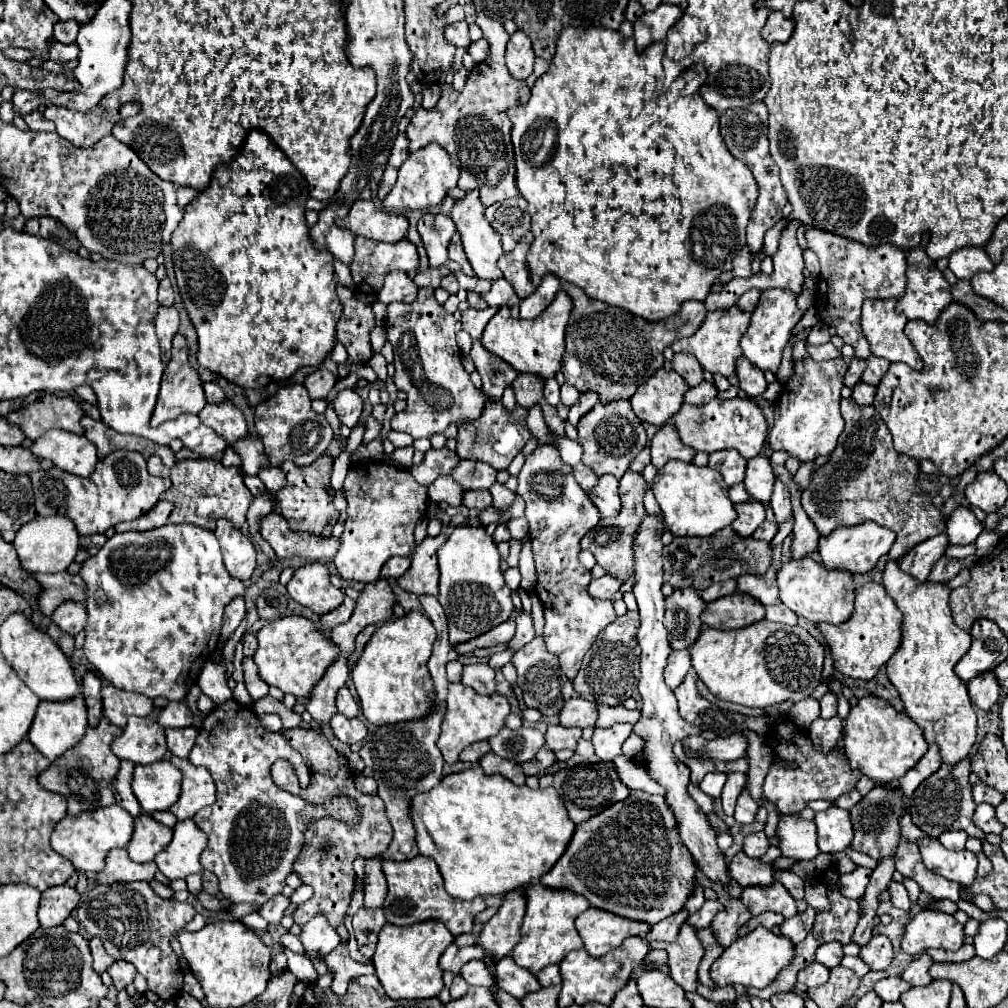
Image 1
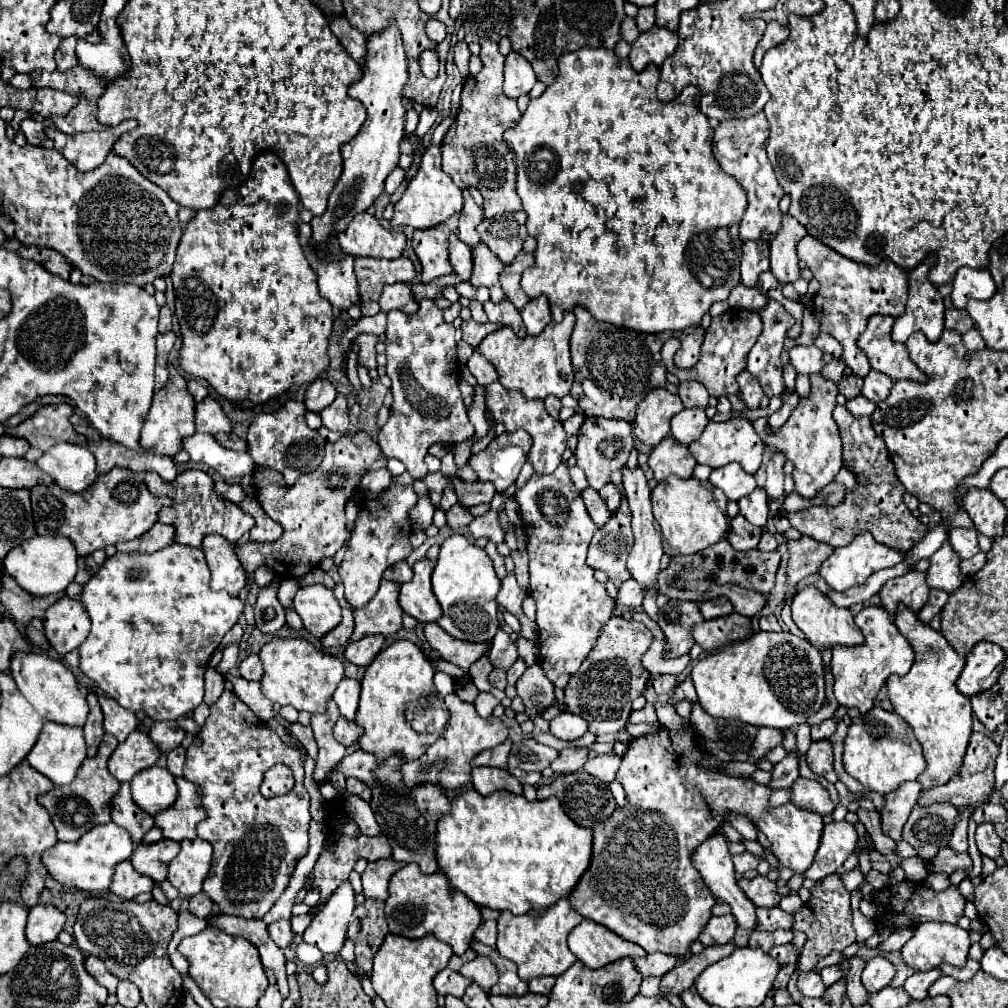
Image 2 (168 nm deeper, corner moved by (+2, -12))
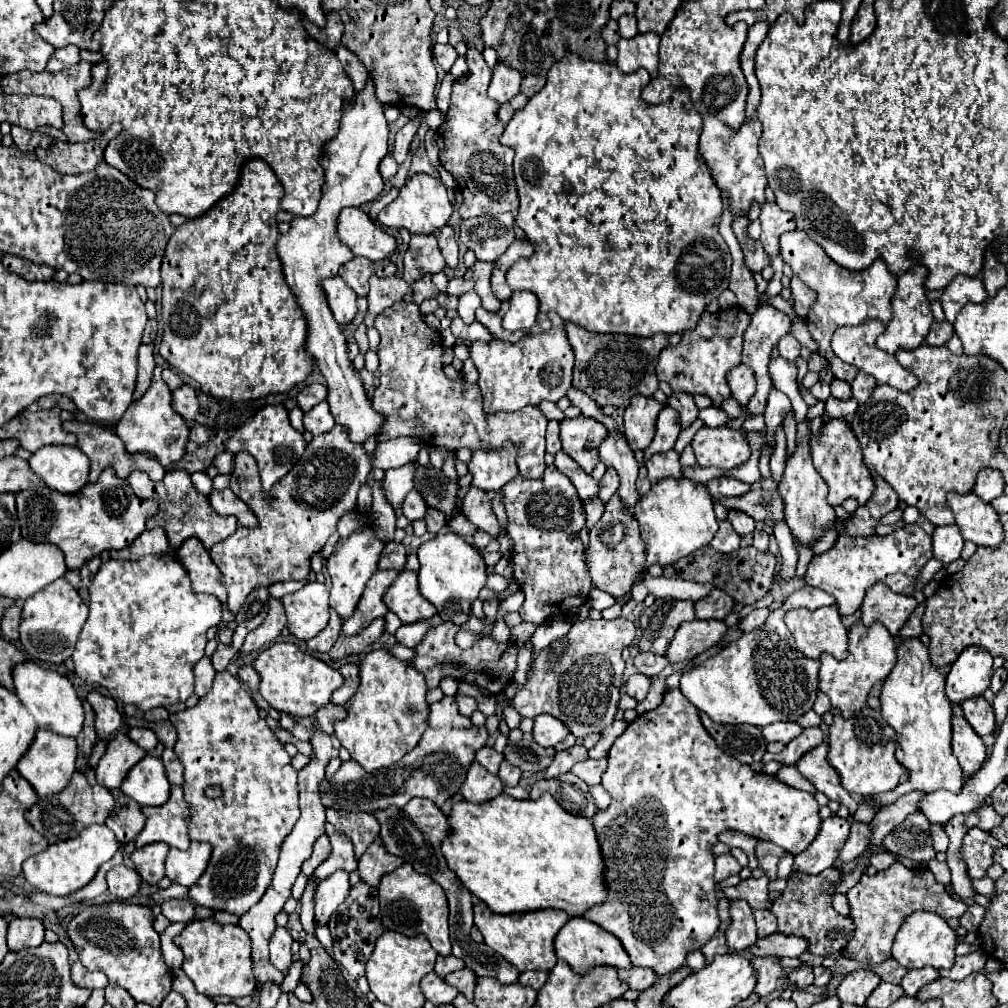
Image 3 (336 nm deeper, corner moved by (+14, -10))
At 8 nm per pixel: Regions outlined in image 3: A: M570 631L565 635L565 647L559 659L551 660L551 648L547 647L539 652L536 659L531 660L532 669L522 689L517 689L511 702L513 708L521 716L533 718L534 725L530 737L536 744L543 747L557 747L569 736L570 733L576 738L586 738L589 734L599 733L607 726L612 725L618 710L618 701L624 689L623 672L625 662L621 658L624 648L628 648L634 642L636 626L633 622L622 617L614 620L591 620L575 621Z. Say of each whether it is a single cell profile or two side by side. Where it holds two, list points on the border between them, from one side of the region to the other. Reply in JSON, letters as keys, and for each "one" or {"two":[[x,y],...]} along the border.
{"A":{"two":[[533,718],[540,713],[547,713],[558,719],[571,732]]}}

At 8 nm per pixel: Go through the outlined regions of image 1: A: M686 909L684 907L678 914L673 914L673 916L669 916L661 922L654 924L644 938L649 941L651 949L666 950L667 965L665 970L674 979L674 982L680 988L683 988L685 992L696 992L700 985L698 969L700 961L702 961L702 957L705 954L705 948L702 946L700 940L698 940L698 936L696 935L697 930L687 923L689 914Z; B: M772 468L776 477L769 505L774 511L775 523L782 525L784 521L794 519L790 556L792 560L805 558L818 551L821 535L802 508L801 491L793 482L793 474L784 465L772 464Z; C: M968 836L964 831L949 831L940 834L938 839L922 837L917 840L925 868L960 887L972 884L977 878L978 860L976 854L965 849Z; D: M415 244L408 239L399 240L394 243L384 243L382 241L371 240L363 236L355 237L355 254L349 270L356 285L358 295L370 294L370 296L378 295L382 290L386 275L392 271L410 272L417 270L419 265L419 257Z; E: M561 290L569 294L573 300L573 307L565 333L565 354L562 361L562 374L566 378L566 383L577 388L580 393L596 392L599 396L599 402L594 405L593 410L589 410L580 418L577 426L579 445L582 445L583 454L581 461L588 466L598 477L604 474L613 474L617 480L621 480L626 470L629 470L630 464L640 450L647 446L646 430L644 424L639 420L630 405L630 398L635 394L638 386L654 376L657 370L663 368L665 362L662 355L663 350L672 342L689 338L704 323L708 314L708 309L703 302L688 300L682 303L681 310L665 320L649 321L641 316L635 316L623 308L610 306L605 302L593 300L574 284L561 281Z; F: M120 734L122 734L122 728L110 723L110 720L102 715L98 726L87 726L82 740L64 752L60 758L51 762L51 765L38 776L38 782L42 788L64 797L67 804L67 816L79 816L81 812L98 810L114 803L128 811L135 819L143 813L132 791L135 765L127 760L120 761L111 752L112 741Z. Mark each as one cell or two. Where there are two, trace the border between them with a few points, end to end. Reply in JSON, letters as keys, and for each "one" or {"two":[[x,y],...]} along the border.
{"A":{"two":[[686,923],[679,928],[678,934],[672,941],[649,941]]},"B":{"two":[[776,475],[789,490],[792,517]]},"C":{"two":[[936,839],[948,849],[965,849]]},"D":"one","E":{"two":[[628,401],[626,399],[618,399],[599,402]]},"F":{"two":[[121,761],[117,772],[111,780],[111,792],[115,802]]}}

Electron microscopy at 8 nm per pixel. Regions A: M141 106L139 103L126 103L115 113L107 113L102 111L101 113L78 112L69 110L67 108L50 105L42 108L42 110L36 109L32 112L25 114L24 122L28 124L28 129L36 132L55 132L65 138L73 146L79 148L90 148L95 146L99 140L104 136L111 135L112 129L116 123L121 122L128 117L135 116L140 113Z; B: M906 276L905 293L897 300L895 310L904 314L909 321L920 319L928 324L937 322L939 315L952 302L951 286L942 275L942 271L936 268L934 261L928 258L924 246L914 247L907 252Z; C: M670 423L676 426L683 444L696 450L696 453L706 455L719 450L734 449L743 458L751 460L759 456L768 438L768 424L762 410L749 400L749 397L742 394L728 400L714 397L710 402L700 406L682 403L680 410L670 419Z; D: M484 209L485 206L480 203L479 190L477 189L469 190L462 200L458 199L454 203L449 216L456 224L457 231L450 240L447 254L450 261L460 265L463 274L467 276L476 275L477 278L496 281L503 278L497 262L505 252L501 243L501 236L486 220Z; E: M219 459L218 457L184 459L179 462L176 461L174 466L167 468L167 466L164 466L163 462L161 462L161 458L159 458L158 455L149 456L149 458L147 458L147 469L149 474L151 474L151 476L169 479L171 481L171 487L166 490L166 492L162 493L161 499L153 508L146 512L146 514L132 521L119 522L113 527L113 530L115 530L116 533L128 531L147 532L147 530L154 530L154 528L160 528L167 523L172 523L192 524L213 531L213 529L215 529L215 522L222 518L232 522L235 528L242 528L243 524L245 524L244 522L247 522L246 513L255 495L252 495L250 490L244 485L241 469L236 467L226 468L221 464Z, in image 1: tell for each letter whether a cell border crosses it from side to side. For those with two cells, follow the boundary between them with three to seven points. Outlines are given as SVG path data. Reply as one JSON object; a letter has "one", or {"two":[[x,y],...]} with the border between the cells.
{"A":{"two":[[42,110],[41,112],[54,124],[55,130]]},"B":"one","C":"one","D":{"two":[[457,230],[463,252],[474,275]]},"E":{"two":[[160,499],[166,499],[172,506],[167,517],[168,522]]}}

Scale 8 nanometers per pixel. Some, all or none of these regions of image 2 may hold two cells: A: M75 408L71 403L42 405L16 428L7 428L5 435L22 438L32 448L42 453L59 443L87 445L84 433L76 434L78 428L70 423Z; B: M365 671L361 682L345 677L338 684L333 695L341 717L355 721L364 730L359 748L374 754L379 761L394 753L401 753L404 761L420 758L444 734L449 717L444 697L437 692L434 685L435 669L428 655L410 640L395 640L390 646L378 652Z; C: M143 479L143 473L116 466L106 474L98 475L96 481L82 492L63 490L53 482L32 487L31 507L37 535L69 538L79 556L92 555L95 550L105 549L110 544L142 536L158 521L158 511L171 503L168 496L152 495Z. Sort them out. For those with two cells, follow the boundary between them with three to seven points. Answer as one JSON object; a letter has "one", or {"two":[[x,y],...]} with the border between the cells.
{"A":"one","B":{"two":[[361,682],[358,701],[355,720]]},"C":"one"}

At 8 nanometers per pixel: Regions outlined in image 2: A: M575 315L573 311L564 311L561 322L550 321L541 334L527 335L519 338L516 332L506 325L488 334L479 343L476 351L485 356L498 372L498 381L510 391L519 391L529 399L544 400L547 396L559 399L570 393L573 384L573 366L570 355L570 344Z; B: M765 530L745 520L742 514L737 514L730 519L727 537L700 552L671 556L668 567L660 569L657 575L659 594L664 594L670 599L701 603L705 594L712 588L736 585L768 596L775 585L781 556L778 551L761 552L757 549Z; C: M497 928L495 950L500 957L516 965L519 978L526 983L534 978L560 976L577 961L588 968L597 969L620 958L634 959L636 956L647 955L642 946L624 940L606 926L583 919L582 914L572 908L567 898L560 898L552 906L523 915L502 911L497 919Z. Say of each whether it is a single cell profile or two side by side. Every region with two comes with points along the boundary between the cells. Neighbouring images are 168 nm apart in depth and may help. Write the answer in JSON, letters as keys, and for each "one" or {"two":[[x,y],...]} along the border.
{"A":"one","B":{"two":[[727,537],[727,541],[735,549],[743,551],[756,549]]},"C":{"two":[[582,918],[566,938],[567,946],[577,960]]}}

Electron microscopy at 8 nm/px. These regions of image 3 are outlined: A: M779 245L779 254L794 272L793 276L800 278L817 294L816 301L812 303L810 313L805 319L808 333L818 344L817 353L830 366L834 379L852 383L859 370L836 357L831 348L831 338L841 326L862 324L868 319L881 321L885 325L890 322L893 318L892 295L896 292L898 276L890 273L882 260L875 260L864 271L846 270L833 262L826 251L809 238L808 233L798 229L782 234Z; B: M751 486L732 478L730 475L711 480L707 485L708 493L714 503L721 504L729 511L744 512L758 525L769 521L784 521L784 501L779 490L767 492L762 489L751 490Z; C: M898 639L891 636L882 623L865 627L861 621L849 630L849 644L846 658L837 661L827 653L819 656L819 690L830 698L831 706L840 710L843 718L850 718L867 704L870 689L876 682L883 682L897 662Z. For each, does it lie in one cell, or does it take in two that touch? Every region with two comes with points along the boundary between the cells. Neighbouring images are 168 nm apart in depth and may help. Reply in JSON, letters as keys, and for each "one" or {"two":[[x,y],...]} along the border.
{"A":"one","B":{"two":[[750,490],[737,496],[716,494],[713,497]]},"C":"one"}

